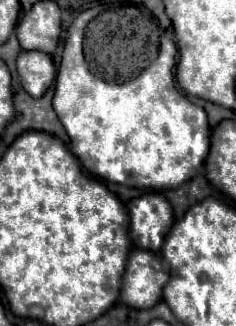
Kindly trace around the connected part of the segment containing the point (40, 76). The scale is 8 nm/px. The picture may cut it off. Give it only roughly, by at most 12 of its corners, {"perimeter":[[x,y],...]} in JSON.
{"perimeter":[[22,50],[18,74],[22,88],[40,98],[56,80],[46,52]]}

